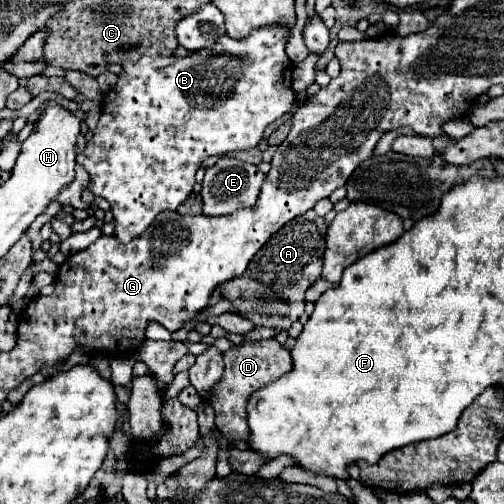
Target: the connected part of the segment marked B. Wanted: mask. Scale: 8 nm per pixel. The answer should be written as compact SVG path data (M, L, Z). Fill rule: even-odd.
M264 26L264 30L252 30L250 38L242 38L242 40L234 40L228 34L224 34L222 38L218 38L218 42L214 42L214 46L210 46L206 50L192 52L186 58L178 58L178 56L170 56L170 58L140 58L138 62L132 62L132 60L124 58L120 62L122 72L118 74L116 86L110 90L110 104L108 104L108 94L104 94L100 120L98 120L98 126L94 130L92 140L88 142L90 148L76 150L76 162L82 164L84 170L90 174L90 180L88 180L86 188L94 196L100 196L100 198L110 202L112 214L114 214L114 236L122 244L128 244L130 240L138 238L152 224L152 220L160 212L176 210L192 194L194 174L196 174L196 170L202 166L202 162L208 156L220 156L226 150L248 150L248 148L254 148L262 140L264 128L270 126L280 116L284 116L294 106L296 96L294 96L294 90L292 90L292 62L290 62L290 58L284 52L284 48L288 44L288 38L290 38L290 30L282 30L282 26L278 26L278 28L276 26Z

